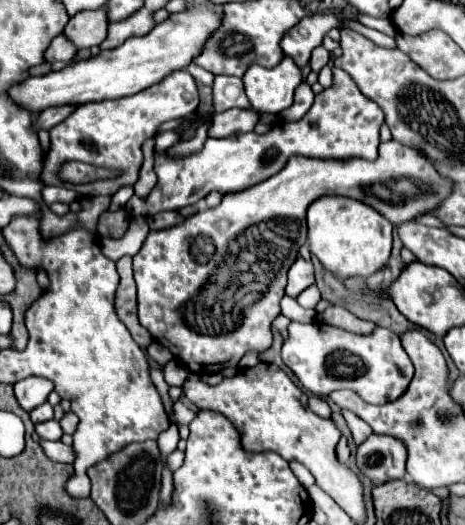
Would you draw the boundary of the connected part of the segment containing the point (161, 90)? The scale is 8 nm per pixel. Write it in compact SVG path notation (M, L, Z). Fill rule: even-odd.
M173 71L169 77L159 81L157 85L143 89L135 95L113 99L113 101L99 101L99 103L85 103L75 107L75 111L59 125L55 125L51 135L51 147L43 161L43 173L41 181L45 185L65 185L83 197L93 195L113 195L123 185L133 185L137 181L139 167L143 163L141 145L147 137L153 137L161 123L171 119L187 117L189 113L195 113L199 105L199 93L193 77L185 71ZM65 161L83 161L95 167L107 167L111 171L119 171L115 179L99 179L89 185L71 185L63 183L57 177L57 169Z

